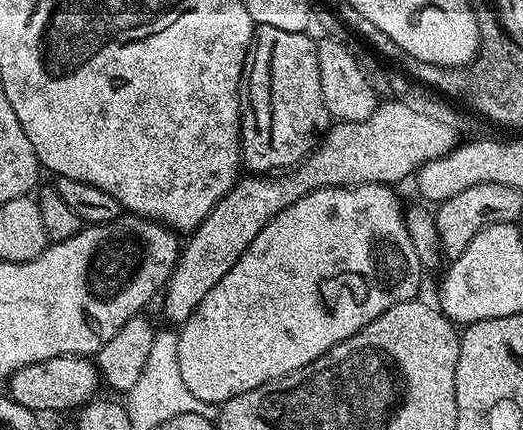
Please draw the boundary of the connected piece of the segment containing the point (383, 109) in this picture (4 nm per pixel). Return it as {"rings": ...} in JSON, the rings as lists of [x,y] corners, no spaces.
{"rings":[[[398,100],[379,103],[378,109],[364,122],[338,122],[327,131],[326,135],[318,142],[317,148],[302,161],[301,164],[283,171],[281,174],[250,174],[239,179],[233,188],[224,194],[220,203],[200,222],[200,226],[189,233],[190,240],[181,245],[178,253],[178,261],[172,270],[169,280],[166,281],[164,291],[161,293],[162,312],[174,323],[181,326],[186,323],[187,318],[194,313],[204,302],[208,290],[236,266],[240,254],[248,250],[252,238],[280,214],[292,202],[296,202],[304,194],[313,192],[315,188],[353,188],[356,184],[388,184],[398,186],[401,180],[406,180],[415,175],[419,168],[423,168],[428,162],[450,152],[460,140],[454,133],[453,123],[438,120],[428,112],[412,110],[412,106],[404,106]]]}

